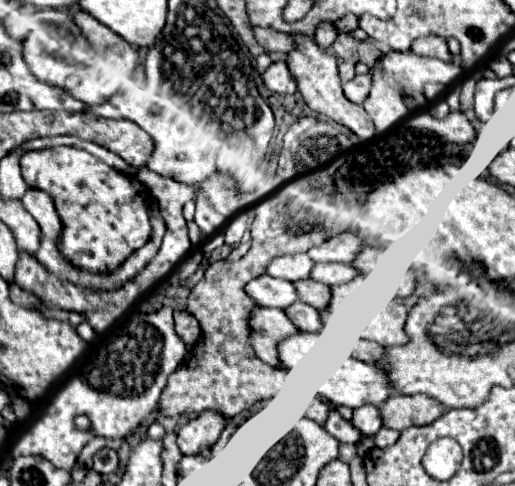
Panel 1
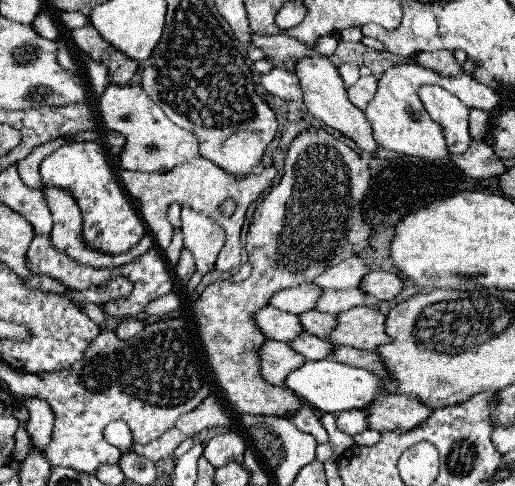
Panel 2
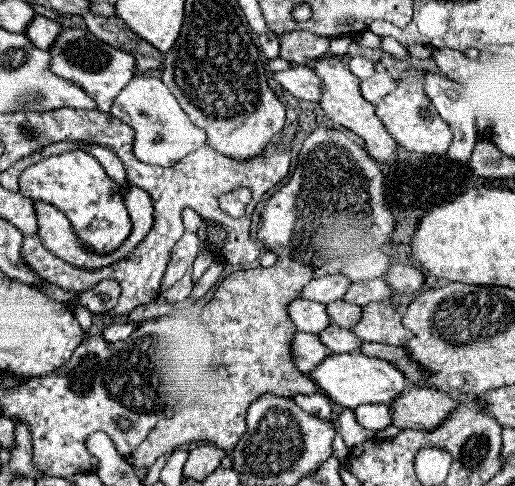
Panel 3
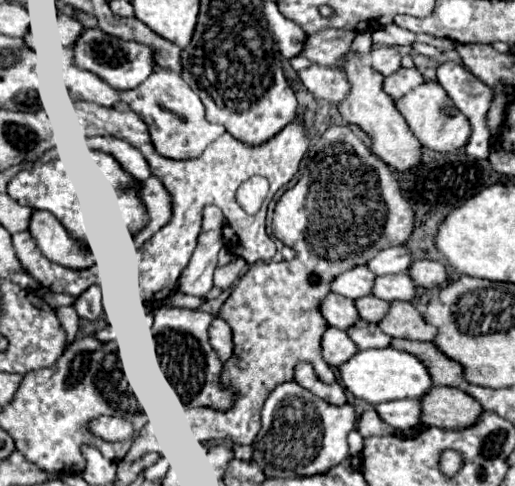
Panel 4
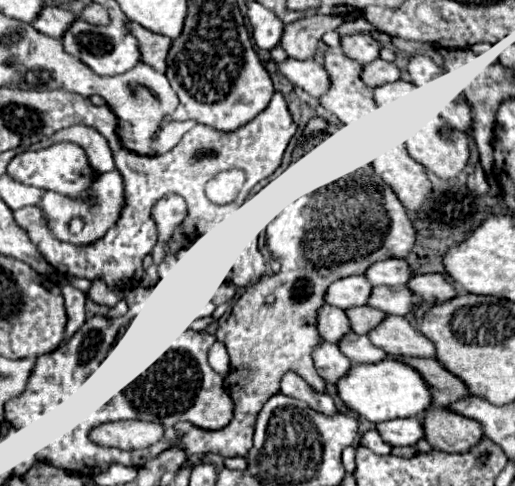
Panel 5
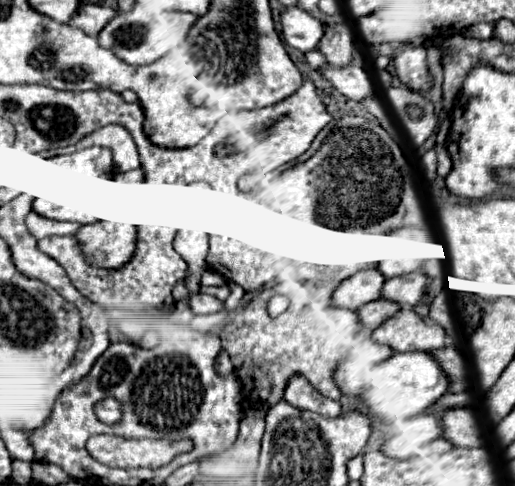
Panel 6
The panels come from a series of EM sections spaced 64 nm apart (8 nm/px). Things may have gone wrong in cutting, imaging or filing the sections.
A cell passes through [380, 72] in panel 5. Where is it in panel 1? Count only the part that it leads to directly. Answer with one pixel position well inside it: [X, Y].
[358, 90]

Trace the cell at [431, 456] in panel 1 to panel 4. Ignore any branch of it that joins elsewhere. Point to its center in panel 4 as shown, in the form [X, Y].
[451, 462]

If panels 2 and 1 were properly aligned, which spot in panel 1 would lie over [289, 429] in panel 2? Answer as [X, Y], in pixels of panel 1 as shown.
[315, 427]

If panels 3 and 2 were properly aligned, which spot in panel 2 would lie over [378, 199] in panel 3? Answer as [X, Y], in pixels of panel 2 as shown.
[367, 204]

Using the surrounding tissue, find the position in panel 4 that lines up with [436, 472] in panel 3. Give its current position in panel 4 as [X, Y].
[455, 467]

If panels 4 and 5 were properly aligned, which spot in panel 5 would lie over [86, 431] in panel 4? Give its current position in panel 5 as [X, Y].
[105, 437]

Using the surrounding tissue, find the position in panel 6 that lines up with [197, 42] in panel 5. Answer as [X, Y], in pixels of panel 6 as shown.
[215, 22]

